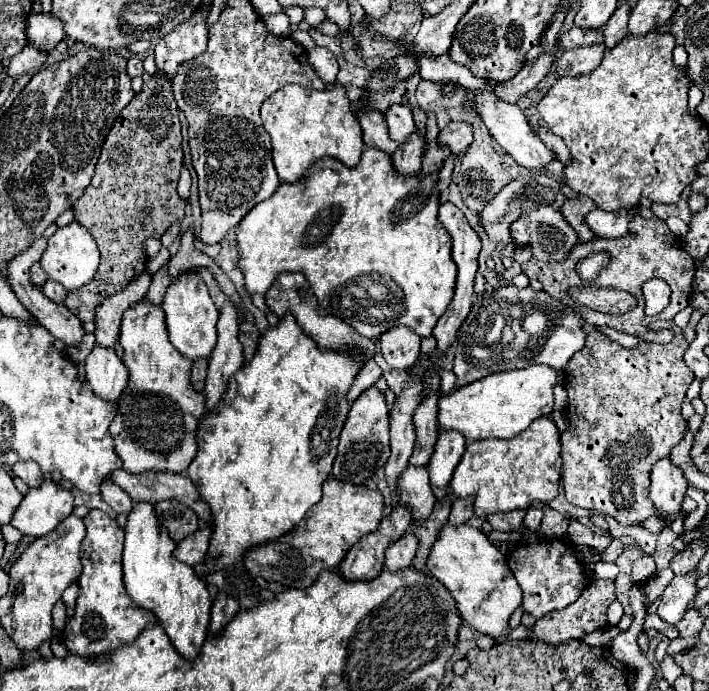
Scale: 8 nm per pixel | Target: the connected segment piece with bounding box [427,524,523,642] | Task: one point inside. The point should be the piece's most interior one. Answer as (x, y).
(475, 573)

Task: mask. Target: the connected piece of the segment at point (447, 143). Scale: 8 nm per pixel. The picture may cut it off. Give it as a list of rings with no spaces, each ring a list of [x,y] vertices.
[[[449,122],[437,136],[437,144],[441,148],[449,148],[453,154],[461,154],[473,142],[471,126],[463,126],[463,122]]]

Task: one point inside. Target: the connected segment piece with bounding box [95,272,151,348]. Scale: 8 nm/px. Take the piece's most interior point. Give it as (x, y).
(109, 314)

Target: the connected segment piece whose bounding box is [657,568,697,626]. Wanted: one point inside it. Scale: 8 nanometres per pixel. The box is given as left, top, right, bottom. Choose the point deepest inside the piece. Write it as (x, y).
(676, 597)

